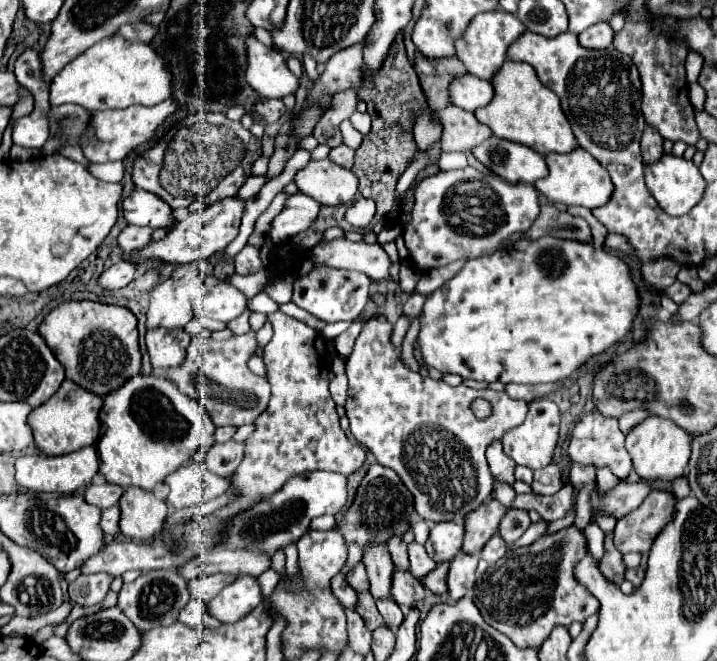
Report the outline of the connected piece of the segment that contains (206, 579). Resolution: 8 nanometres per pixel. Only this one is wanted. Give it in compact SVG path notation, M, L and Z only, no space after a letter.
M212 574L212 576L200 576L196 580L188 582L192 598L198 598L202 602L210 602L224 586L228 586L236 576L226 576L226 574Z

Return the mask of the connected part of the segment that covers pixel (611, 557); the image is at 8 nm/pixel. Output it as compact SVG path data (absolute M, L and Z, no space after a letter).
M612 534L606 536L604 540L604 558L600 562L600 572L604 574L604 578L616 586L620 586L624 582L624 562L622 562L622 554L614 548L612 544Z

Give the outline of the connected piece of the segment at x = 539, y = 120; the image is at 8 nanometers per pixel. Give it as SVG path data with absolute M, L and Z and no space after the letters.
M506 60L490 82L494 86L494 98L488 106L478 108L474 114L492 130L494 136L530 146L540 154L568 152L578 148L570 124L560 108L560 100L536 78L536 72L528 64Z

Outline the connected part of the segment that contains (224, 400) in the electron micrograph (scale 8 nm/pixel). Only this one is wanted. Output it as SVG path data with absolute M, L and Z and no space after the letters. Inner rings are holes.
M248 332L244 336L234 336L224 342L216 342L212 338L208 338L208 340L192 338L184 364L178 366L176 370L166 370L166 374L186 396L196 398L204 406L204 410L210 414L210 418L214 420L216 426L230 424L230 426L240 428L244 424L252 424L266 410L268 400L270 400L268 380L252 374L250 368L246 366L246 360L254 354L254 350L256 350L254 332ZM200 376L206 376L208 382L222 388L224 392L202 394L200 392ZM250 400L254 400L254 402L250 402Z

